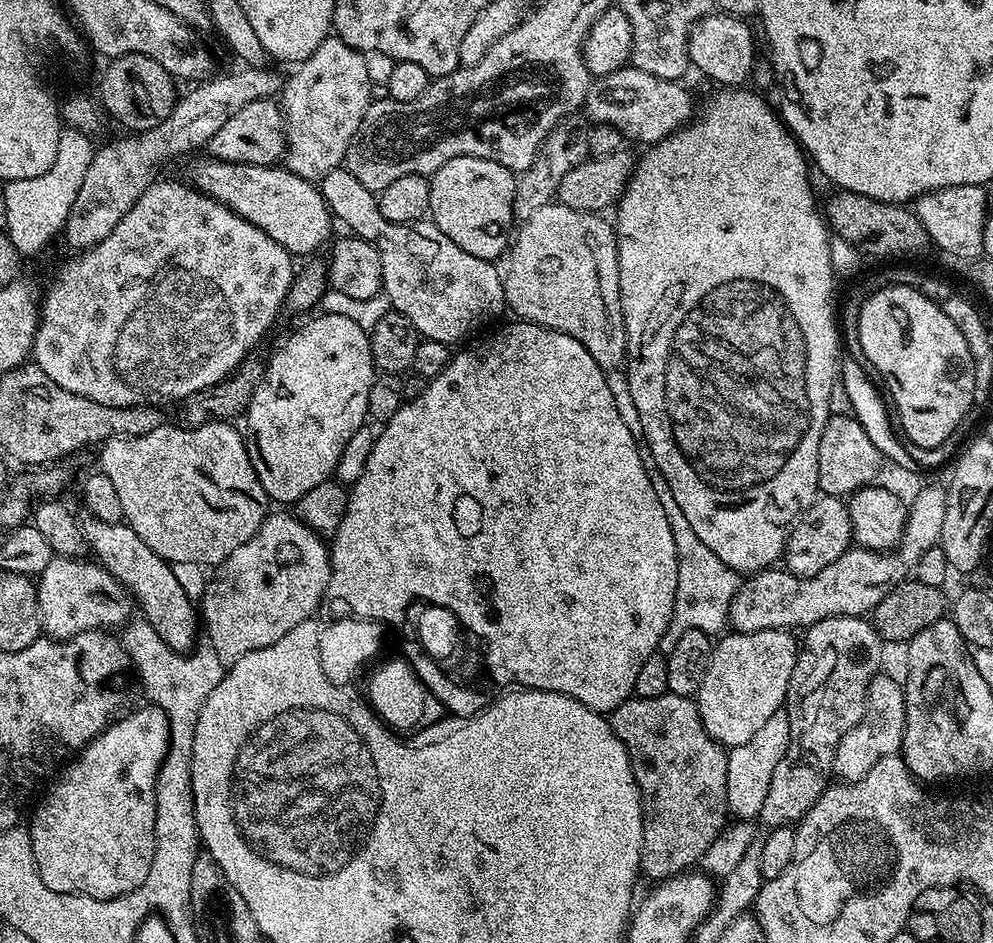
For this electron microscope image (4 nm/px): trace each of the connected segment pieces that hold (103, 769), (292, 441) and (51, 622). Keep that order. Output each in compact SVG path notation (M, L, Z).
M155 706L149 707L149 709L149 712L147 712L146 709L140 708L137 712L130 713L129 716L124 714L113 720L85 748L80 749L75 758L69 759L59 769L55 779L47 785L47 788L49 787L48 793L41 798L40 805L37 806L36 813L32 816L32 824L29 823L27 825L27 830L30 834L30 842L34 850L34 862L38 866L38 874L42 878L44 885L50 890L71 892L77 896L89 896L99 900L113 900L119 896L130 895L131 892L138 890L146 882L152 859L156 853L156 838L158 835L156 827L156 779L158 778L160 763L163 762L168 753L168 719L166 714L161 708Z
M337 311L319 315L308 318L313 320L306 321L266 360L264 377L252 391L252 401L248 403L246 443L250 462L269 501L276 503L277 500L280 506L295 505L302 494L314 490L318 482L329 479L335 473L346 442L350 442L354 430L365 427L369 419L370 386L378 375L378 369L372 363L369 333L364 332L358 322L350 322L350 318Z
M53 555L52 561L46 566L46 570L42 570L36 580L36 593L40 607L40 627L51 639L68 640L71 636L78 635L79 632L116 630L133 619L134 601L128 595L127 590L99 562L87 564L86 561L87 559L75 556Z

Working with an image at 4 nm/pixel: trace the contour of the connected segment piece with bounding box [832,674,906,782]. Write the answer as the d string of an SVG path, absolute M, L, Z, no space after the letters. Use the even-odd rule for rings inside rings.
M878 674L868 687L868 704L864 708L864 716L838 742L838 750L834 754L833 773L841 781L860 780L882 758L895 756L904 746L904 723L906 722L906 706L904 705L904 686L899 679Z

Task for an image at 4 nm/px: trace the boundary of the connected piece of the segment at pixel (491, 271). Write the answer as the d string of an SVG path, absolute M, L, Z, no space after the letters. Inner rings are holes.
M341 166L330 171L326 174L319 183L319 189L323 194L324 203L329 208L329 213L340 223L340 221L348 226L348 230L360 239L369 239L376 245L376 249L379 252L379 258L382 260L382 274L383 274L383 293L385 299L388 300L389 305L397 312L414 323L416 331L420 333L423 339L442 342L443 344L454 346L455 343L464 339L478 328L486 325L494 318L498 317L502 310L505 311L507 304L505 302L505 288L503 275L498 272L498 267L493 261L488 261L482 258L475 258L474 255L468 254L466 250L462 250L460 246L455 245L450 241L450 238L446 237L446 234L442 233L442 230L438 229L436 224L431 220L416 221L414 223L390 223L388 219L382 218L382 206L380 205L379 197L372 191L367 190L366 186L358 182L357 178L351 172L351 169Z

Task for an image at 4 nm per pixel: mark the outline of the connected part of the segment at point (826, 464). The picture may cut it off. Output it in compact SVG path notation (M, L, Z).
M829 415L818 442L818 486L823 495L847 498L860 488L875 485L879 481L876 479L880 476L880 462L882 455L854 415Z

